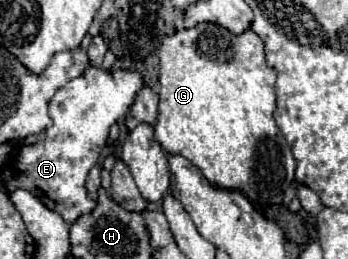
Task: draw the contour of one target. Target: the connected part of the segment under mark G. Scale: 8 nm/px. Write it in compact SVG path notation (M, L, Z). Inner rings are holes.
M198 23L192 29L182 29L176 31L174 35L166 37L162 47L160 47L160 113L158 113L158 121L154 125L154 139L160 143L160 147L170 153L170 155L182 155L186 157L190 163L194 163L202 175L206 179L210 179L212 185L222 187L222 189L236 189L242 191L254 205L260 207L268 207L268 205L280 205L284 199L284 191L290 187L290 183L294 181L294 169L296 169L296 161L292 157L292 151L284 139L284 135L280 133L280 129L274 123L274 111L276 111L276 91L274 91L274 83L276 83L276 73L274 69L270 69L264 61L264 43L262 39L252 33L250 29L246 29L246 33L242 35L234 35L228 29L214 25L214 23Z

